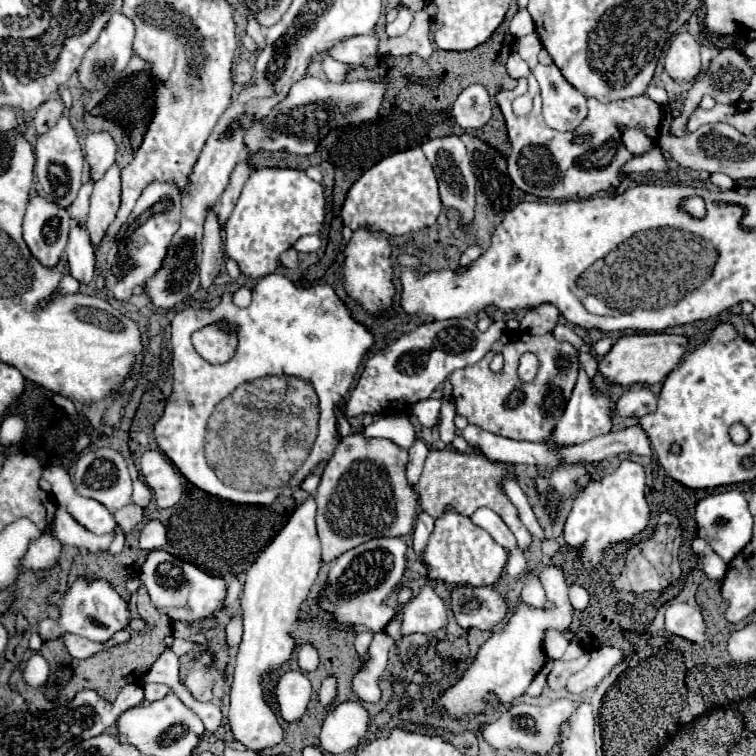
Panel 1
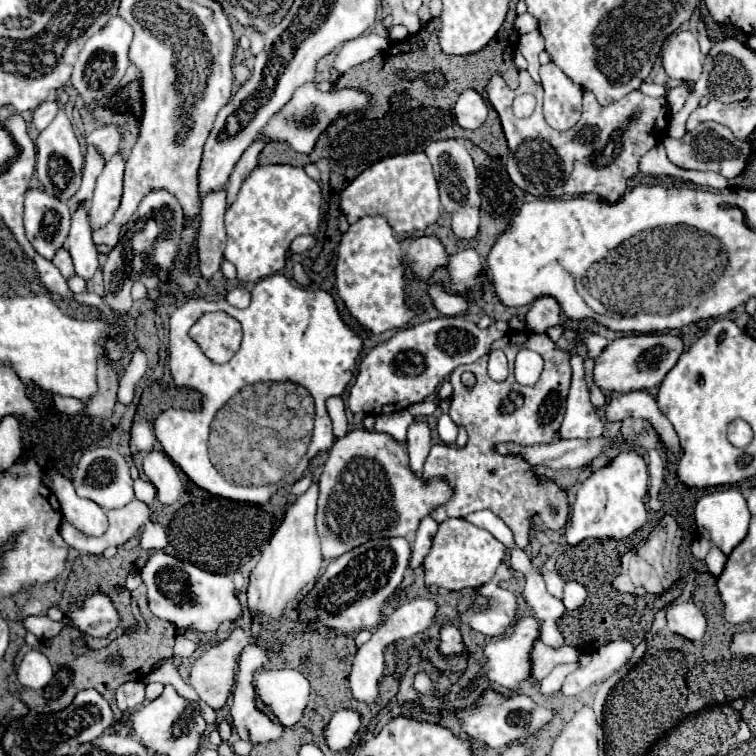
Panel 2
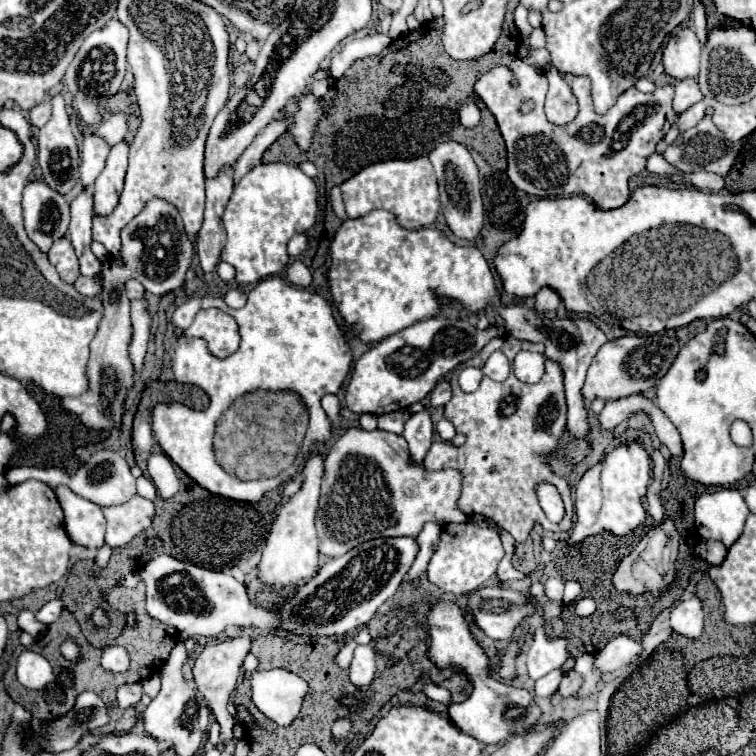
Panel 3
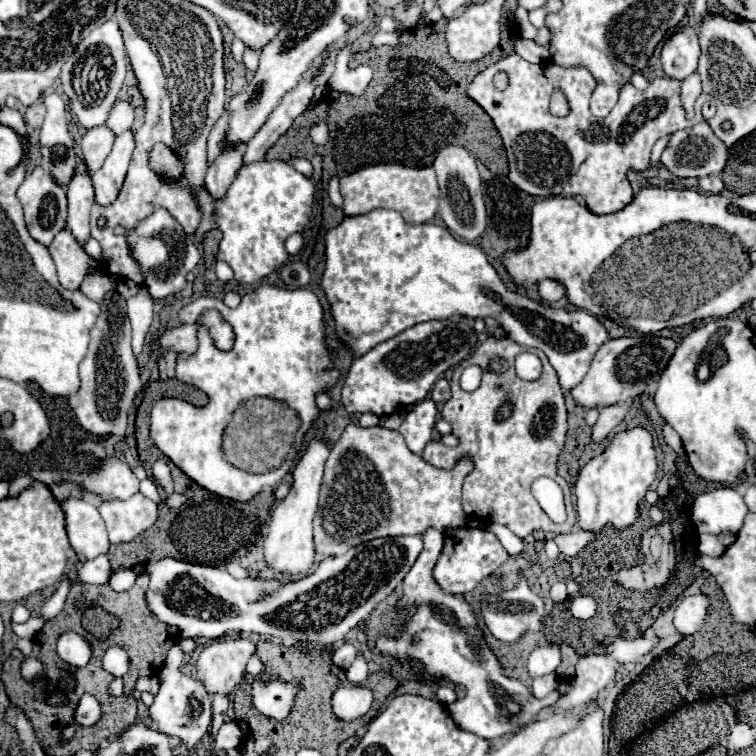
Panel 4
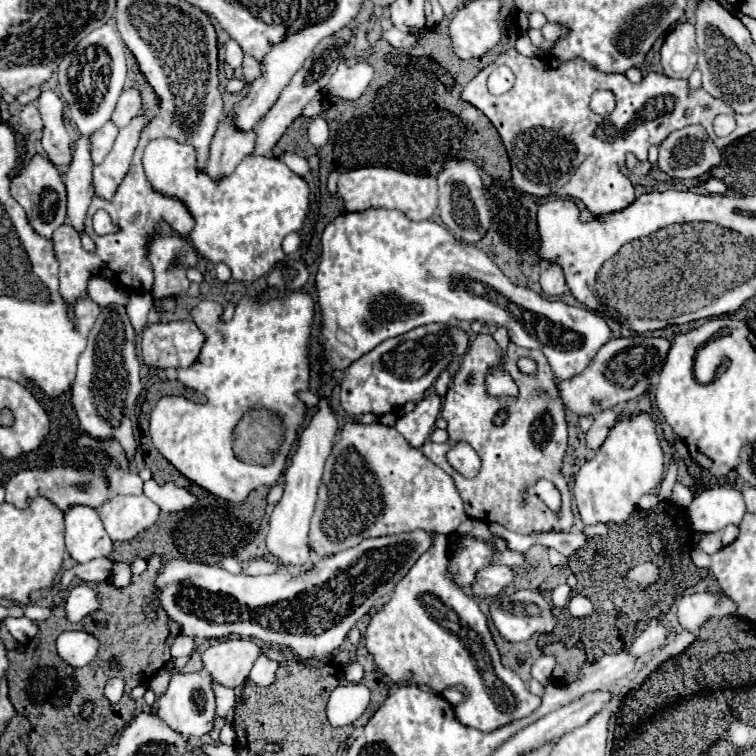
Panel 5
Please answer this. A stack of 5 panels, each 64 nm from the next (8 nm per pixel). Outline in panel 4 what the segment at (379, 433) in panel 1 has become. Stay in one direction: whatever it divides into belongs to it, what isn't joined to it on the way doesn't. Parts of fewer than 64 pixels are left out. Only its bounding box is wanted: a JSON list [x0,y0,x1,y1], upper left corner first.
[380,412,404,430]

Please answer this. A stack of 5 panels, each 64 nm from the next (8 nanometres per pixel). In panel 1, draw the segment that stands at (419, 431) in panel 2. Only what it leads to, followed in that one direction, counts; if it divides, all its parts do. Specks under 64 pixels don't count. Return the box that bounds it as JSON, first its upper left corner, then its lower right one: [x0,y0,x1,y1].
[406,440,428,486]

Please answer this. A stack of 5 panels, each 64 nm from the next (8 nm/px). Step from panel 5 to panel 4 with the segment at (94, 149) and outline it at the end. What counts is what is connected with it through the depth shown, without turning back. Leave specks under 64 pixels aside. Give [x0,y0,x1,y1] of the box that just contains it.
[80,126,114,174]

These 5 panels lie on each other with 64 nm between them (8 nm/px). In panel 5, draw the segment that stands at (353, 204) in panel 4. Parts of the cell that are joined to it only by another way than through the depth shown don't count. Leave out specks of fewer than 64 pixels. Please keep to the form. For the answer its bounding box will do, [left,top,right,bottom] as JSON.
[338,166,438,222]

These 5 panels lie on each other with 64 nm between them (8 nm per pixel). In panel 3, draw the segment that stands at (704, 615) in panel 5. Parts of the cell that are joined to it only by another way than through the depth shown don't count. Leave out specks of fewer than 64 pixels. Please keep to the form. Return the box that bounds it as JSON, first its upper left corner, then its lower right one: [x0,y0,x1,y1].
[670,598,704,640]

